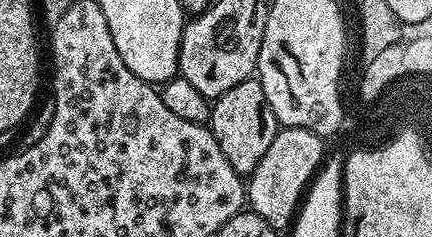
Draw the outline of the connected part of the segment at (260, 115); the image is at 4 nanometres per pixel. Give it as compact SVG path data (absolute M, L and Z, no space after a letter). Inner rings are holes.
M256 76L248 77L243 83L231 87L231 91L223 91L212 102L209 110L208 127L215 135L219 147L227 163L235 167L235 171L248 175L259 167L259 159L267 155L267 147L275 143L278 123L271 111L271 103L267 103L267 95L263 95L263 87Z

